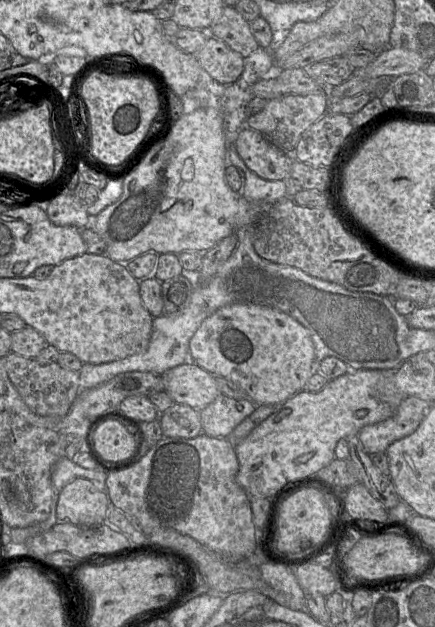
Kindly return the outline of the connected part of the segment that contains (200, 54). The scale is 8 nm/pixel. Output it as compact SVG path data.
M209 36L195 56L202 69L223 85L236 82L244 69L241 54L214 36Z

